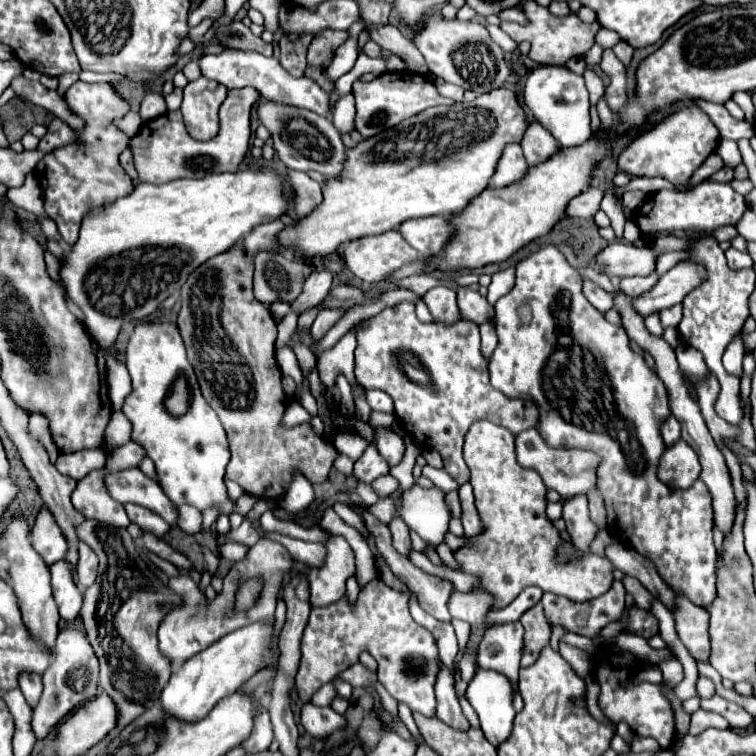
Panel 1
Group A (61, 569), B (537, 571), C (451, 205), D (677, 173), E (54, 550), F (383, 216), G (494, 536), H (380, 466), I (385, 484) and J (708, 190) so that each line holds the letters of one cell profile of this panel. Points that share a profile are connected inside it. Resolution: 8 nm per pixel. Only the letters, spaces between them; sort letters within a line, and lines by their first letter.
A
B G
C F
D
E
H
I
J

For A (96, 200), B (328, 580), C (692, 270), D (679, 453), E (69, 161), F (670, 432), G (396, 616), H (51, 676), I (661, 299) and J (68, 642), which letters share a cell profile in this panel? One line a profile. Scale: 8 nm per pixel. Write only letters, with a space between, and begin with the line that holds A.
A E
B
C I
D
F
G
H J

